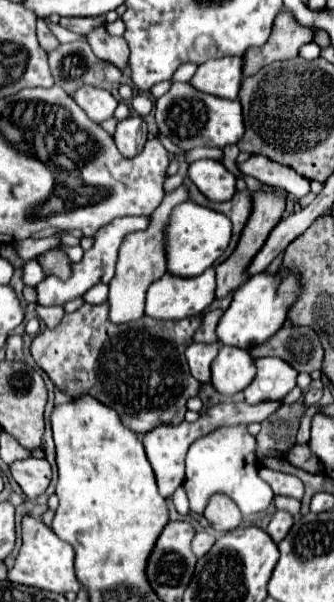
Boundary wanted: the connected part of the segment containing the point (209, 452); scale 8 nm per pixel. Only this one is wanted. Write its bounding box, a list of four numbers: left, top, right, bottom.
[185,425,273,515]

